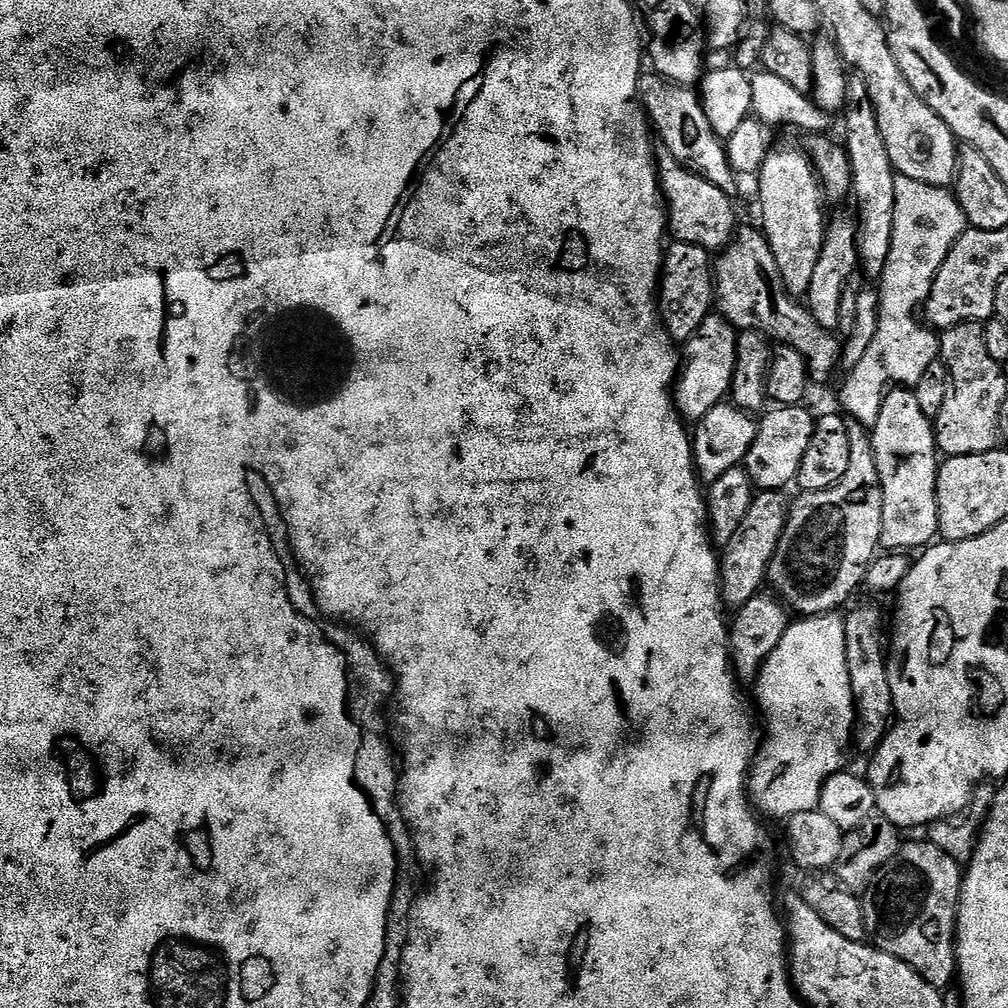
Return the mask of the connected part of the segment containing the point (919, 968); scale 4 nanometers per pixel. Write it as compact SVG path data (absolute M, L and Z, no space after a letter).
M921 838L913 844L901 843L896 856L880 872L878 879L862 897L868 936L874 941L875 947L906 962L923 980L930 982L930 986L941 990L947 989L958 976L956 916L960 913L961 883L962 865L938 846Z

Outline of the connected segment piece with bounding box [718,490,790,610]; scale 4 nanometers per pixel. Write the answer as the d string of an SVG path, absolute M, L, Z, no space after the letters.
M780 490L774 492L757 491L750 502L750 510L746 510L746 518L742 518L742 522L738 522L734 534L723 545L724 552L722 548L718 559L720 561L720 597L724 599L725 609L738 610L742 606L746 606L746 602L750 602L750 598L761 595L763 588L760 587L765 587L768 567L774 558L774 550L782 538L782 530L786 526L790 500L784 495L785 493Z

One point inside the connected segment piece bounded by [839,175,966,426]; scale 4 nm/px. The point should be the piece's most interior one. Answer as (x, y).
(927, 221)

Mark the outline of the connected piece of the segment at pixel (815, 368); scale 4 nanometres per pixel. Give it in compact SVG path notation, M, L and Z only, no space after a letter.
M741 227L733 241L719 253L714 264L716 277L716 303L719 315L725 316L737 330L746 332L762 332L765 336L781 344L794 346L798 354L808 361L810 380L813 385L828 384L832 375L840 368L840 350L842 340L836 332L826 330L826 326L818 326L814 314L797 297L792 296L782 282L782 274L778 274L778 262L774 262L774 250L770 250L768 239L763 231Z

